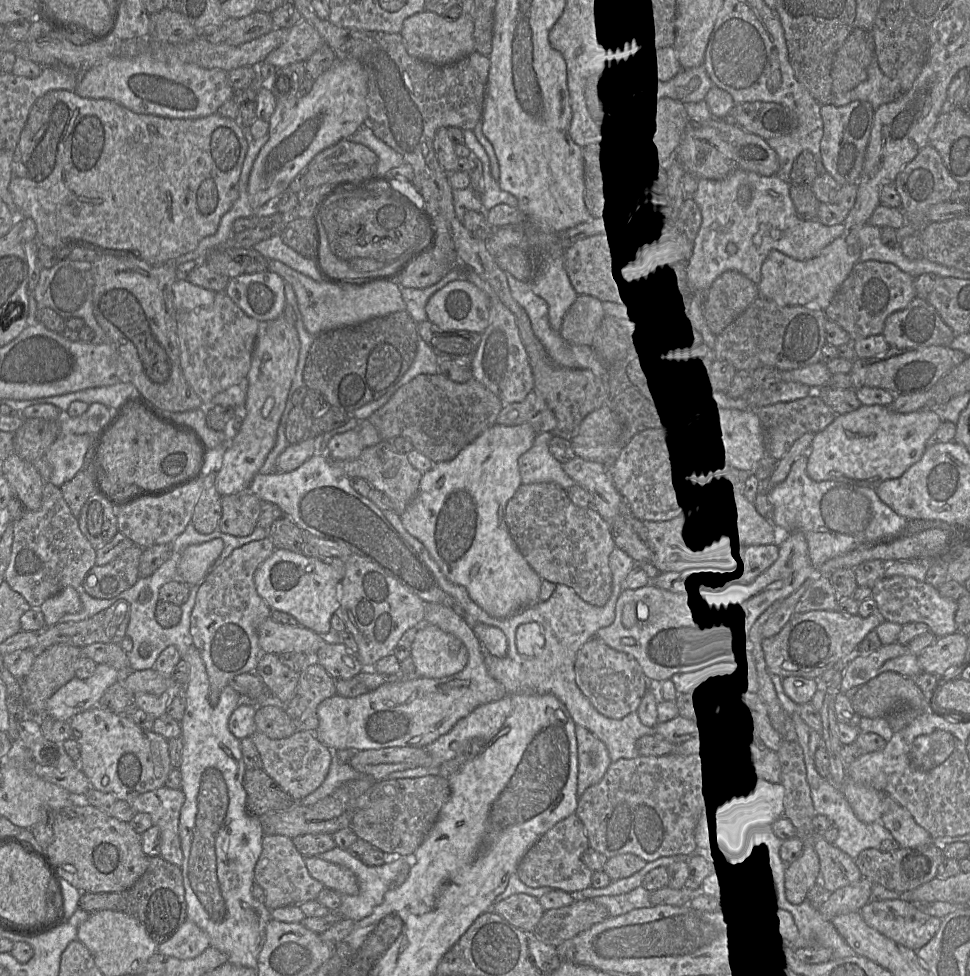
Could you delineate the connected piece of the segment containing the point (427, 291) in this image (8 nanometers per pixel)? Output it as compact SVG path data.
M452 269L441 280L426 288L401 287L401 295L406 305L406 311L416 323L427 320L425 306L429 298L446 284L457 279L466 279L464 269Z

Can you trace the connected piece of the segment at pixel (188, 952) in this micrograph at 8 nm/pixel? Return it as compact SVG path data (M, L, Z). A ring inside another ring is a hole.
M187 919L168 940L158 946L157 953L178 959L192 959L209 946L207 933Z

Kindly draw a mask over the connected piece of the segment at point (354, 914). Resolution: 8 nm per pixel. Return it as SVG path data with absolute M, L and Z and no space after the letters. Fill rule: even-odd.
M335 846L333 849L317 855L318 858L349 868L357 877L359 892L356 895L339 894L341 905L338 909L343 919L352 919L355 922L369 916L374 908L380 905L385 893L393 886L404 882L411 868L410 858L401 856L388 856L387 860L379 866L368 866L360 859L351 855L347 850Z

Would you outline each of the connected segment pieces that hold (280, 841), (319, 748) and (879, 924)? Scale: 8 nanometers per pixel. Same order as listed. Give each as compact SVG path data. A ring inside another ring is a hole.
M279 834L264 835L262 851L254 868L254 882L265 891L265 905L270 911L288 905L299 906L303 902L314 900L324 888L308 872L305 858L296 849L292 838Z
M255 730L251 739L261 756L263 770L296 802L312 793L324 781L331 764L331 752L326 745L316 738L314 732L296 731L287 738L271 739L262 732Z
M903 899L869 901L859 913L868 926L914 951L918 951L934 937L941 923L940 918L925 913L920 906Z

